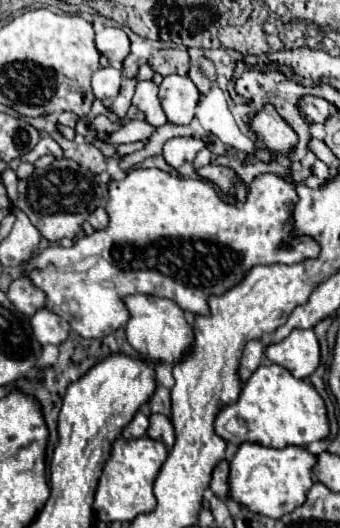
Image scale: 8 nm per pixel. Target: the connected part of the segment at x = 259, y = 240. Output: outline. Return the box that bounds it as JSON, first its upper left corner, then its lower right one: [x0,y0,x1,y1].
[22,168,320,340]

